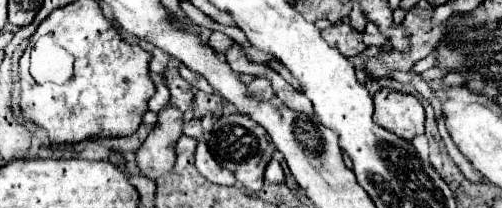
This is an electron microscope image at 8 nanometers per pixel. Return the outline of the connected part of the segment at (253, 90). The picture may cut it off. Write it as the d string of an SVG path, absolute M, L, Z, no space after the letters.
M257 77L249 87L247 87L247 95L257 99L257 101L269 101L273 97L273 89L271 83L263 77Z

